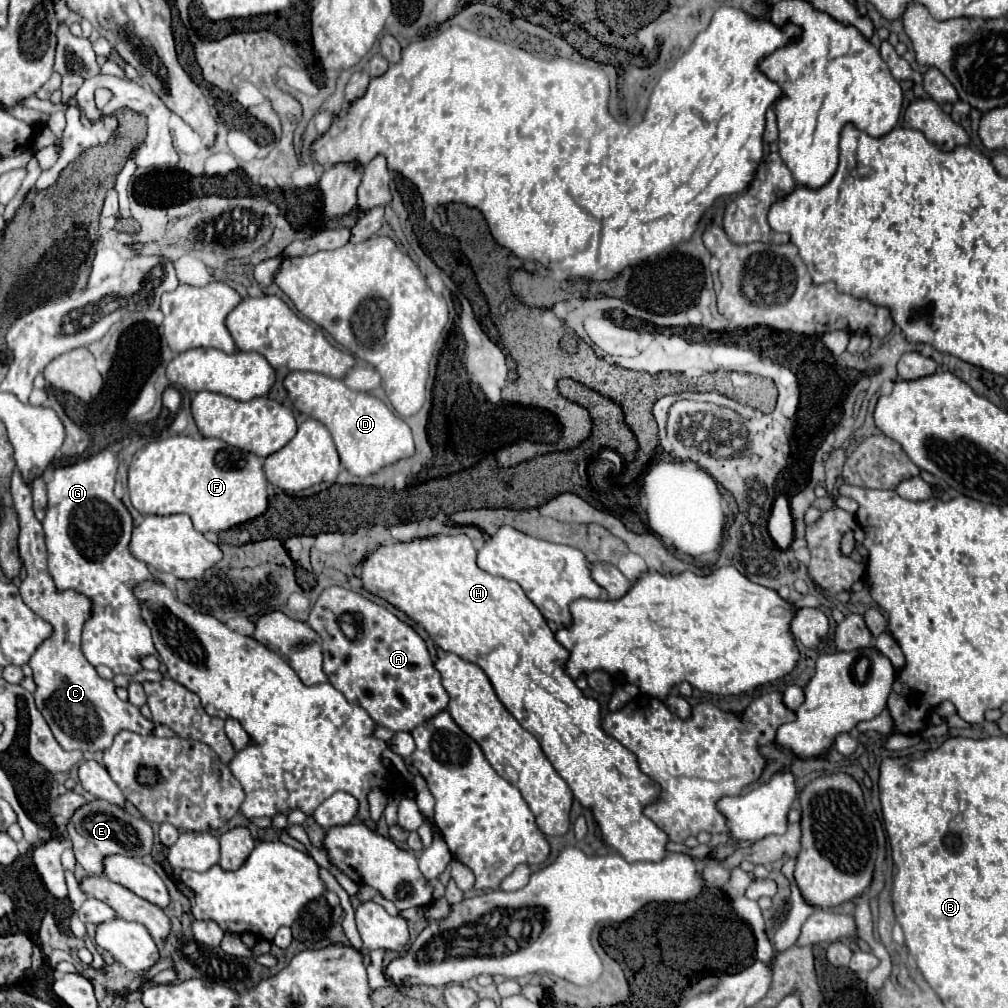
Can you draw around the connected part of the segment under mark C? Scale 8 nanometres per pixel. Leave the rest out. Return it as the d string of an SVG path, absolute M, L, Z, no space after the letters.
M16 471L12 475L12 497L14 507L20 519L20 537L18 549L20 559L28 571L28 577L20 585L22 601L44 621L52 625L52 635L34 651L30 657L32 677L36 683L34 699L36 707L42 717L48 721L56 741L66 749L82 749L82 751L104 751L112 745L114 737L128 729L140 735L150 735L154 731L154 723L144 719L130 701L122 701L116 695L116 687L112 681L102 679L96 673L96 667L88 663L82 653L82 629L84 623L92 615L92 599L84 597L82 593L68 589L58 591L54 585L52 575L48 573L46 565L46 545L44 545L44 531L42 523L34 517L32 511L32 491Z

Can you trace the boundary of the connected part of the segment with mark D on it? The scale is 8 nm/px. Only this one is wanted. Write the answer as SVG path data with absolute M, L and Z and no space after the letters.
M292 371L284 379L284 387L300 413L314 417L328 427L340 453L340 461L352 475L372 475L380 467L414 453L414 441L406 421L394 415L378 397L348 389L344 379L334 379L310 371Z

